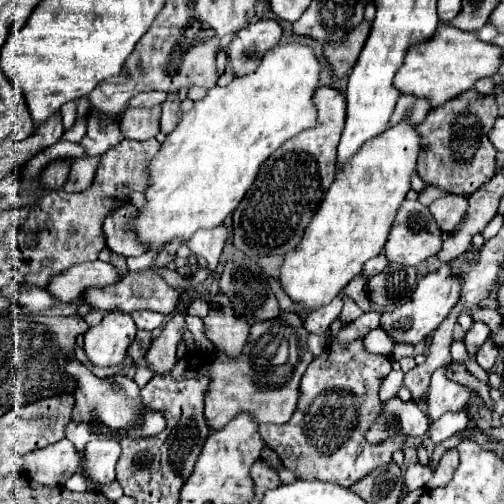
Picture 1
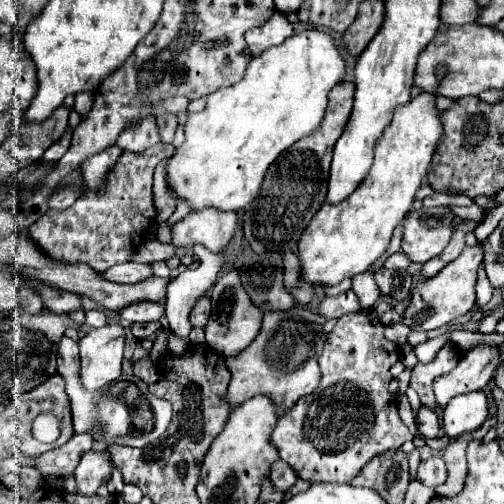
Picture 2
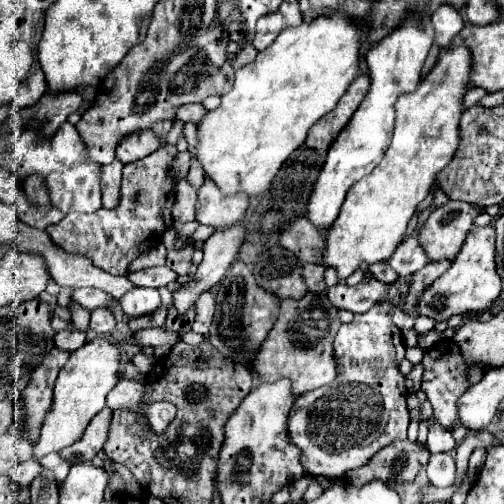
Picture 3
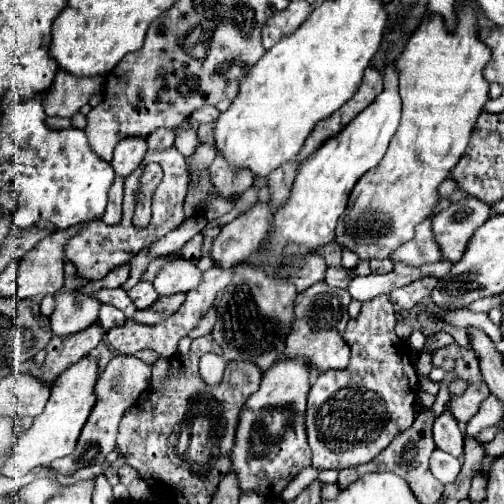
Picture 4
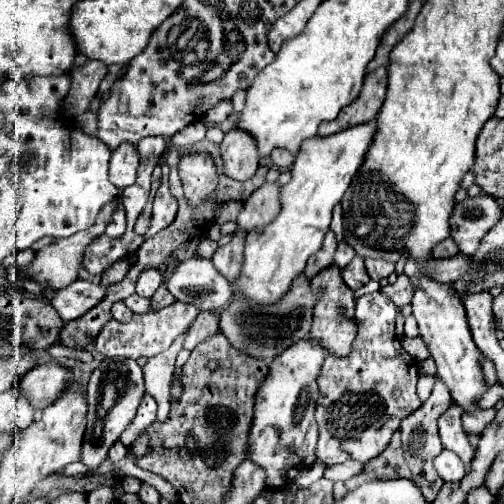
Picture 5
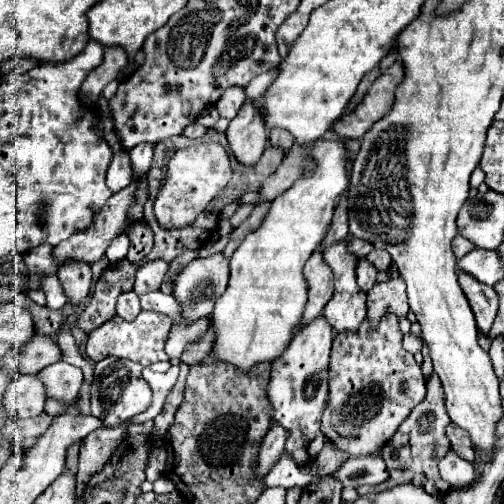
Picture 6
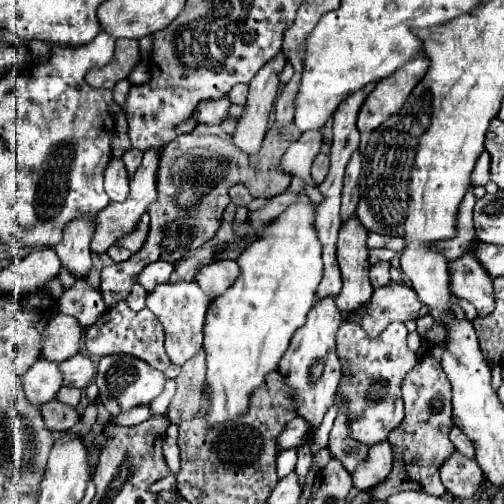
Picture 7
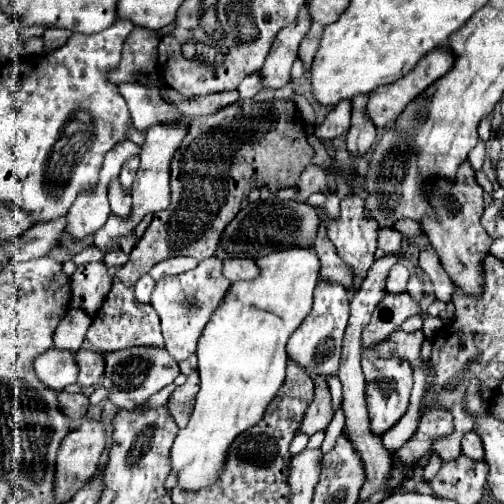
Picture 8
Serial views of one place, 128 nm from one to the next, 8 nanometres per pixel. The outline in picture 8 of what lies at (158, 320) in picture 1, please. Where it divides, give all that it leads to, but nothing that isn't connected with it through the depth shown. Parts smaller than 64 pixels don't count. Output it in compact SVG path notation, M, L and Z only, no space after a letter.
M176 256L176 258L168 258L168 260L162 260L158 262L150 274L154 280L160 280L164 276L170 276L170 274L180 274L180 272L188 272L192 268L196 268L198 260L196 258L186 258L186 256Z

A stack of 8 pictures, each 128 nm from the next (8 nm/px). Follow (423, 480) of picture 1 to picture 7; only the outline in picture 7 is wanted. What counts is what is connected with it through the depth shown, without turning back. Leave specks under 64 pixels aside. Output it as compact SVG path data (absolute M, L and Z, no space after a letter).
M454 452L454 454L440 466L440 480L442 480L442 484L446 486L446 492L452 494L452 498L464 502L464 500L472 500L472 498L476 496L476 492L478 492L478 488L480 488L480 484L482 484L482 480L484 480L484 474L482 474L480 466L476 464L476 460L466 458L466 456L460 454L460 452Z

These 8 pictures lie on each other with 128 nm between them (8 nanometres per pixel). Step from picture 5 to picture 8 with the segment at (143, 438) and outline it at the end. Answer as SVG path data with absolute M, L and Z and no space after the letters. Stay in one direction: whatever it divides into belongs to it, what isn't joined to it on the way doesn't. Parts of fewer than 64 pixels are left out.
M232 258L224 262L224 276L228 276L232 282L238 280L254 280L260 276L260 268L256 260L248 258Z

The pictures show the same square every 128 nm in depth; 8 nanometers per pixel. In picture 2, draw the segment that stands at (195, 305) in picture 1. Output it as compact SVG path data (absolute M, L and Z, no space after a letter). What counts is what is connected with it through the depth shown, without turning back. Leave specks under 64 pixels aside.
M202 296L196 302L196 306L192 308L192 312L190 312L190 322L192 322L192 326L204 328L206 322L208 322L208 318L210 318L210 298Z

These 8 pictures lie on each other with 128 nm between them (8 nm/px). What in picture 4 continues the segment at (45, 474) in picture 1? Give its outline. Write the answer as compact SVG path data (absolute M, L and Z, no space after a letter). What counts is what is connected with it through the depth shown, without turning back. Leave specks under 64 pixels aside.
M114 356L106 368L100 372L96 386L94 386L94 394L96 394L96 404L90 412L88 422L82 428L82 434L78 438L78 446L76 452L72 452L72 456L68 456L66 460L56 460L52 464L52 468L56 468L62 474L74 472L78 468L84 466L92 466L92 464L104 464L106 456L114 450L116 446L116 436L118 436L118 424L124 418L124 414L136 406L138 396L148 388L150 384L150 366L144 364L142 360L138 360L136 356Z

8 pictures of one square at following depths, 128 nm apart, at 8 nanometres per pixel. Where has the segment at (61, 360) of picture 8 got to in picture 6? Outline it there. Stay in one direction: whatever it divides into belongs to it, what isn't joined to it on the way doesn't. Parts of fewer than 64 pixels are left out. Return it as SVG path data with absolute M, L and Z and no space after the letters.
M38 374L18 376L6 390L4 406L8 418L30 418L44 410L46 386Z

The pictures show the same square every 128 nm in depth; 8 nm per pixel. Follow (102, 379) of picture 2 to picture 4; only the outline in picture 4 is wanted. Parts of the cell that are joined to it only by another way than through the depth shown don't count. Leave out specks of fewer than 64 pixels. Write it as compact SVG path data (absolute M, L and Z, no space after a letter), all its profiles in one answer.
M82 358L80 362L68 366L52 384L52 394L50 400L40 416L34 418L34 424L20 434L16 440L14 452L6 458L2 466L2 476L8 478L20 478L32 472L38 466L48 466L58 458L70 456L76 448L76 440L82 432L82 426L88 420L88 414L92 406L96 404L94 398L94 384L98 380L98 368L94 360Z

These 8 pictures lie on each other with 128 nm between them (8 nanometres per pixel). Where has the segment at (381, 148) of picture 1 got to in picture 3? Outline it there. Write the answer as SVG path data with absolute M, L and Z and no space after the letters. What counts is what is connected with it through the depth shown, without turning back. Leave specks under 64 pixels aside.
M440 48L432 70L420 80L416 90L398 96L396 128L386 156L372 174L348 190L332 232L324 236L324 266L336 268L340 278L348 278L362 262L374 264L388 260L402 242L408 222L432 190L436 174L458 150L460 116L466 110L464 96L470 92L470 74L472 52L468 48Z

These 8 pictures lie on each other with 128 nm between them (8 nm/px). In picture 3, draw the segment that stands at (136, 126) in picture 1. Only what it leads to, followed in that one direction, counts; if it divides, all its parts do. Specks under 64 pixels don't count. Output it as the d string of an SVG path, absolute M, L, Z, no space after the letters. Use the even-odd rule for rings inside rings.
M175 120L171 128L171 131L166 136L165 143L170 145L176 145L178 140L183 136L183 128L185 123L180 120ZM148 130L148 132L136 132L132 136L126 136L118 144L116 158L122 164L130 164L130 162L136 162L136 160L152 154L158 146L162 146L162 140L158 140L152 130Z

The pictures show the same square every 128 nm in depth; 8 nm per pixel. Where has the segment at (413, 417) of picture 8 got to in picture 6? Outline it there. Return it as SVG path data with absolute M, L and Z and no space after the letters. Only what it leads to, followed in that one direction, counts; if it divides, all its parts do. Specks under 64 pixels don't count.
M380 452L348 458L334 476L346 486L346 488L360 488L360 486L374 486L382 484L388 478L388 468Z

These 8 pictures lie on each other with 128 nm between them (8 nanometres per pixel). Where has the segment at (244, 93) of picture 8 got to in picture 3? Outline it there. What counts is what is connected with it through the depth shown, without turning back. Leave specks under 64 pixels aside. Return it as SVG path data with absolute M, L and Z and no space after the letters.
M184 104L184 108L180 108L180 112L178 112L176 118L184 120L184 122L198 124L206 114L208 114L208 110L202 104Z

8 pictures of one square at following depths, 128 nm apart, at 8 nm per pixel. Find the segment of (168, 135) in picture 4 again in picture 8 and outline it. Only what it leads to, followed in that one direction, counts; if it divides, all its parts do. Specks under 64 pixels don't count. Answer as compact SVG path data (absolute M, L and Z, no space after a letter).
M130 160L128 164L124 164L124 168L122 168L122 172L120 172L120 184L122 184L122 188L126 190L126 192L130 192L130 188L132 188L132 182L134 182L134 178L136 178L136 170L138 170L138 160Z

